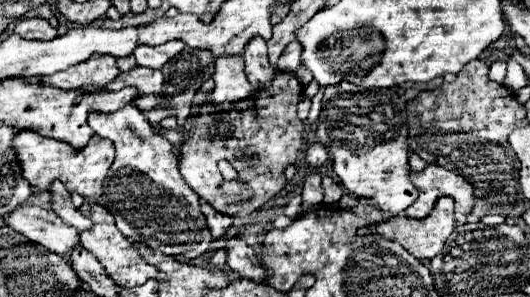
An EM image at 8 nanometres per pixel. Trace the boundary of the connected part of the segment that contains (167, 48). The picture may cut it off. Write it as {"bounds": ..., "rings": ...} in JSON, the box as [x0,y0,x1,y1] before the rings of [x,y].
{"bounds":[133,40,185,70],"rings":[[[172,40],[161,44],[161,46],[137,46],[133,56],[137,58],[139,66],[159,70],[159,68],[163,68],[165,62],[175,58],[185,46],[181,40]]]}

